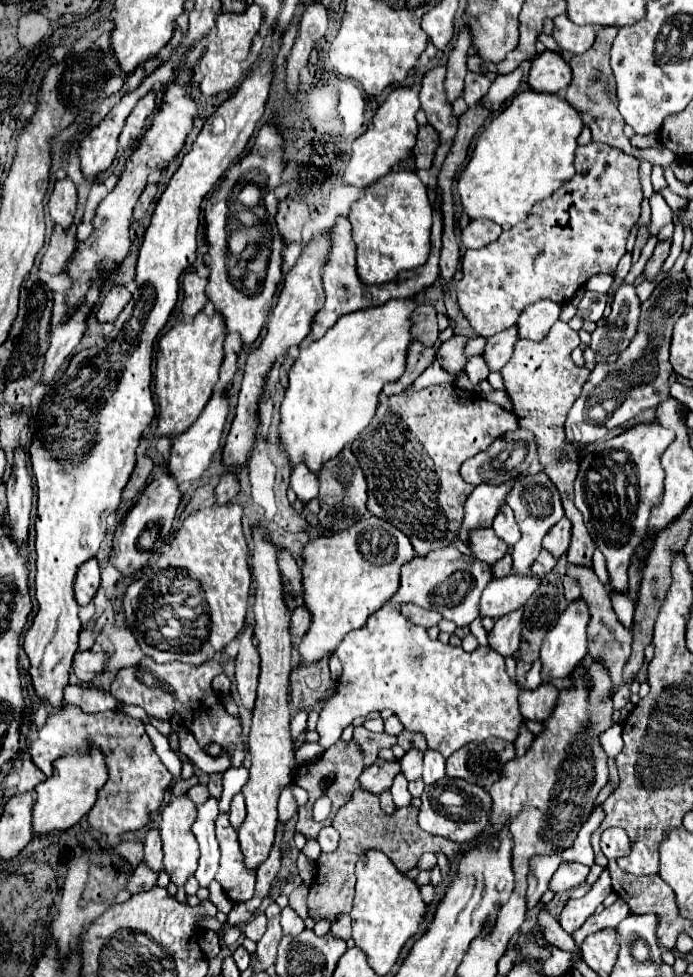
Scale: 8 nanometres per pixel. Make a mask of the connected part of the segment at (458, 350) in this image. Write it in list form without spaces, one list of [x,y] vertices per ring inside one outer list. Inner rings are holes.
[[[453,335],[451,339],[447,339],[441,345],[439,363],[445,371],[459,373],[461,369],[465,369],[465,365],[467,365],[467,357],[465,357],[467,341],[469,341],[469,337],[465,337],[465,335]]]

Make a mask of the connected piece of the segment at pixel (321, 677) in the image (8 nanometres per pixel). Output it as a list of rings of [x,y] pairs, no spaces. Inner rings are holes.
[[[321,657],[313,665],[299,665],[291,673],[291,701],[295,707],[311,711],[313,703],[325,697],[333,685],[329,677],[329,657]]]

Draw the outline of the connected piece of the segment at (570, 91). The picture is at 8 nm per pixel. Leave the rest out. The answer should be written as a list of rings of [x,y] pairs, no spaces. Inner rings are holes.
[[[599,27],[597,29],[597,37],[593,47],[583,53],[583,55],[573,55],[569,57],[569,67],[573,69],[573,81],[565,91],[565,99],[583,113],[583,121],[585,125],[591,129],[593,133],[593,141],[599,143],[607,143],[611,147],[619,147],[623,149],[627,155],[637,157],[639,161],[651,161],[651,165],[671,165],[675,161],[675,155],[671,155],[671,151],[659,145],[646,149],[635,149],[629,139],[623,135],[623,117],[617,109],[617,95],[615,95],[615,77],[613,77],[613,69],[609,65],[609,51],[611,45],[615,41],[617,35],[617,27]]]

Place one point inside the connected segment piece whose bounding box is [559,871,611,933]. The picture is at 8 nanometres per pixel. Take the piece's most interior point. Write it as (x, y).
(576, 911)

